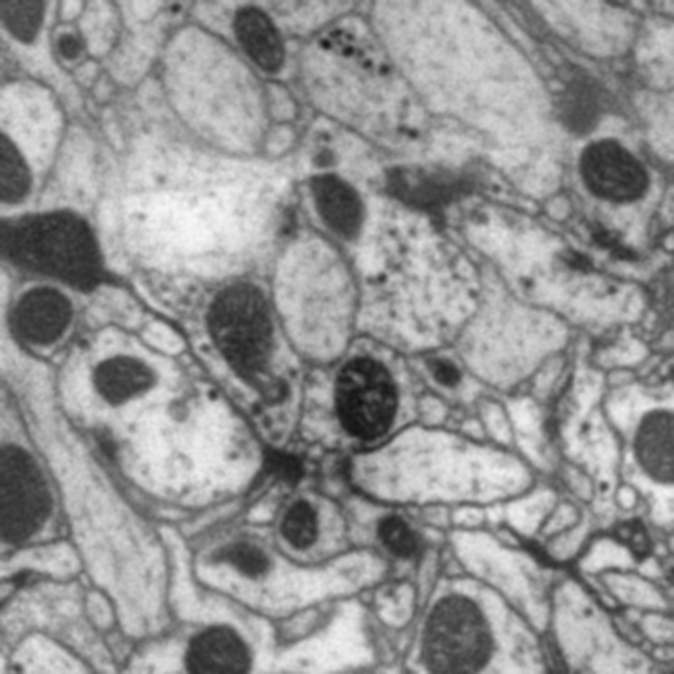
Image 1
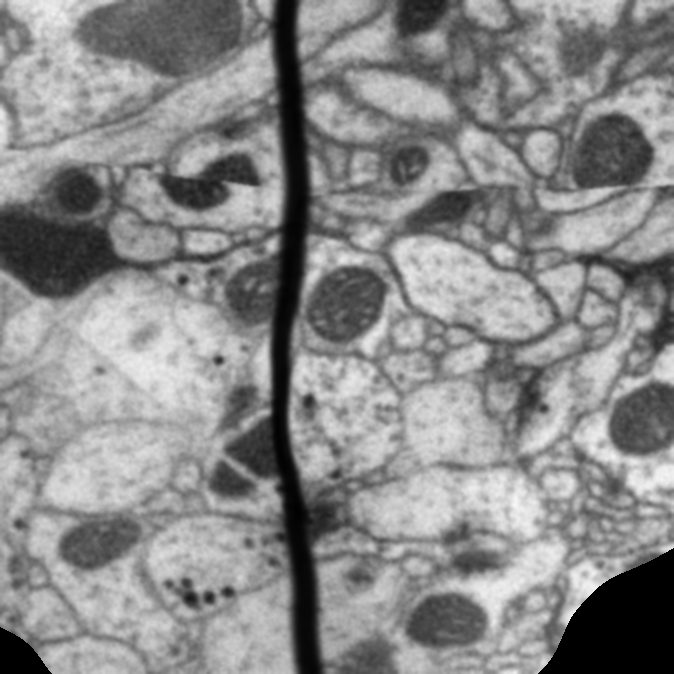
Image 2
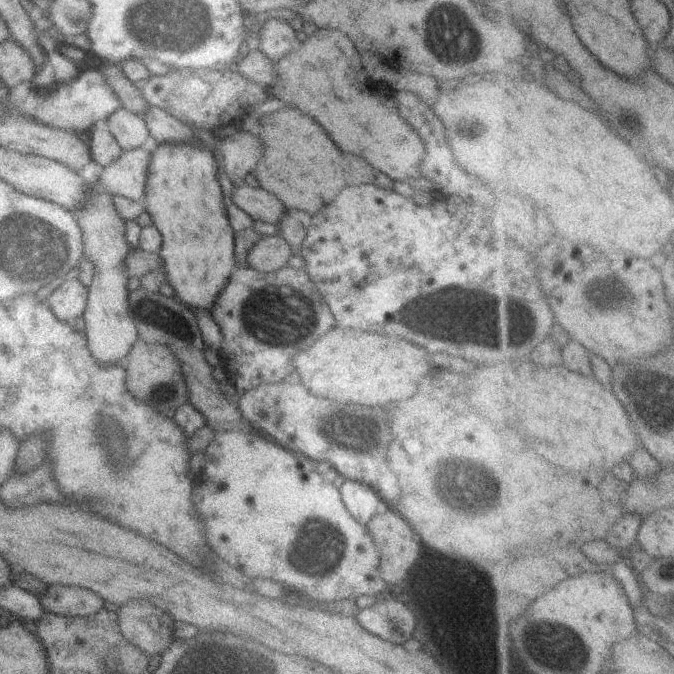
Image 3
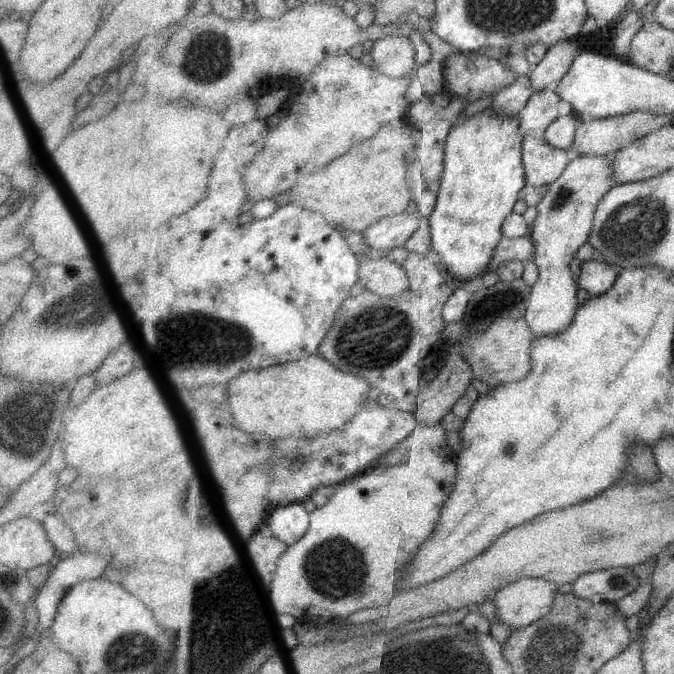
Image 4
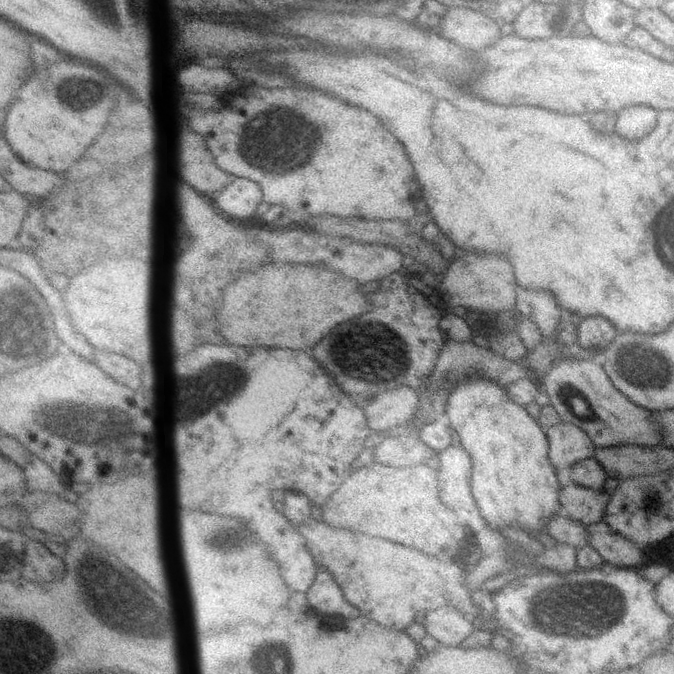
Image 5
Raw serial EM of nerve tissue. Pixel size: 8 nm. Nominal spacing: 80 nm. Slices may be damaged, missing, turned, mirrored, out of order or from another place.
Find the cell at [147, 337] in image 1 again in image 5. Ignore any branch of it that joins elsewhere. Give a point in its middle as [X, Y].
[238, 200]

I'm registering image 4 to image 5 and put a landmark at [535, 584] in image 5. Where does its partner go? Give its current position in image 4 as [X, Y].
[483, 35]

